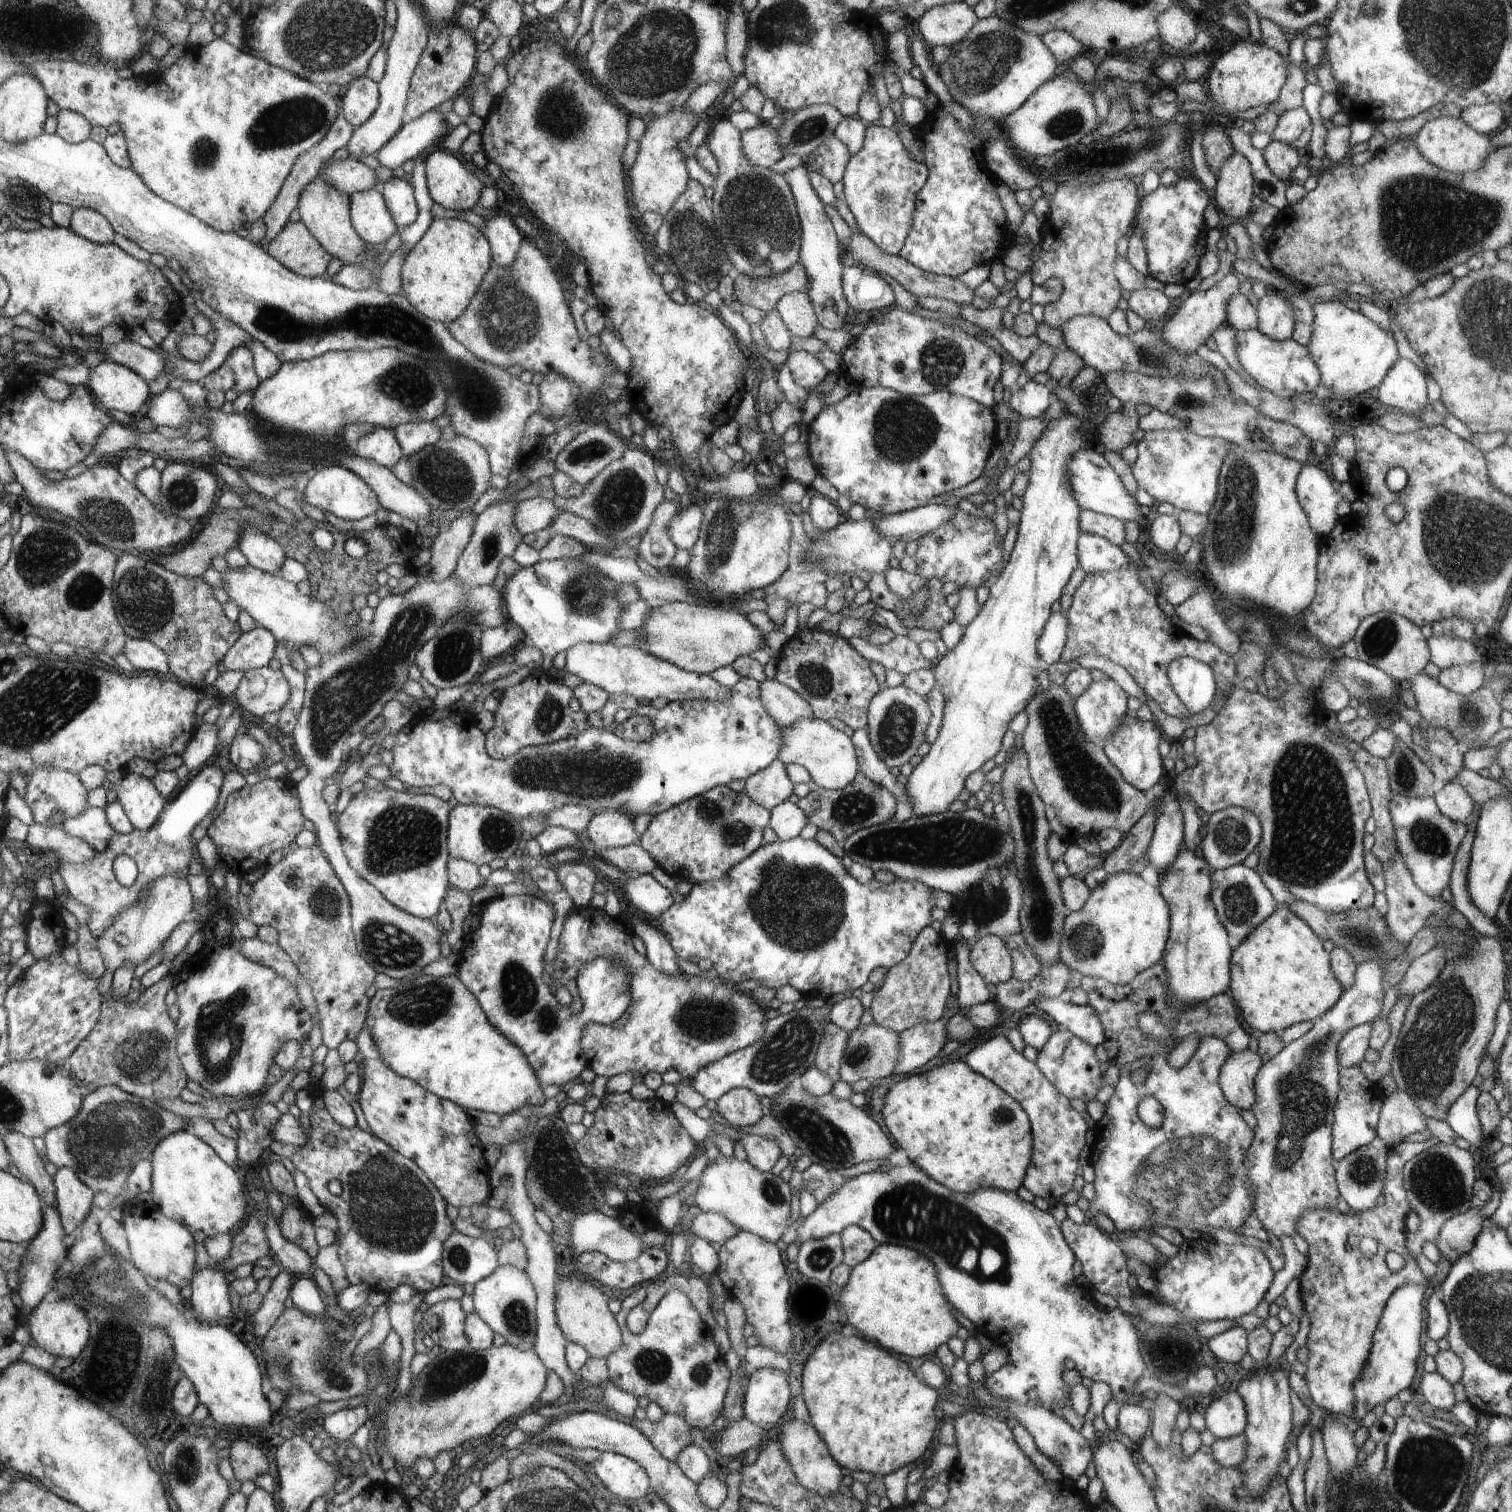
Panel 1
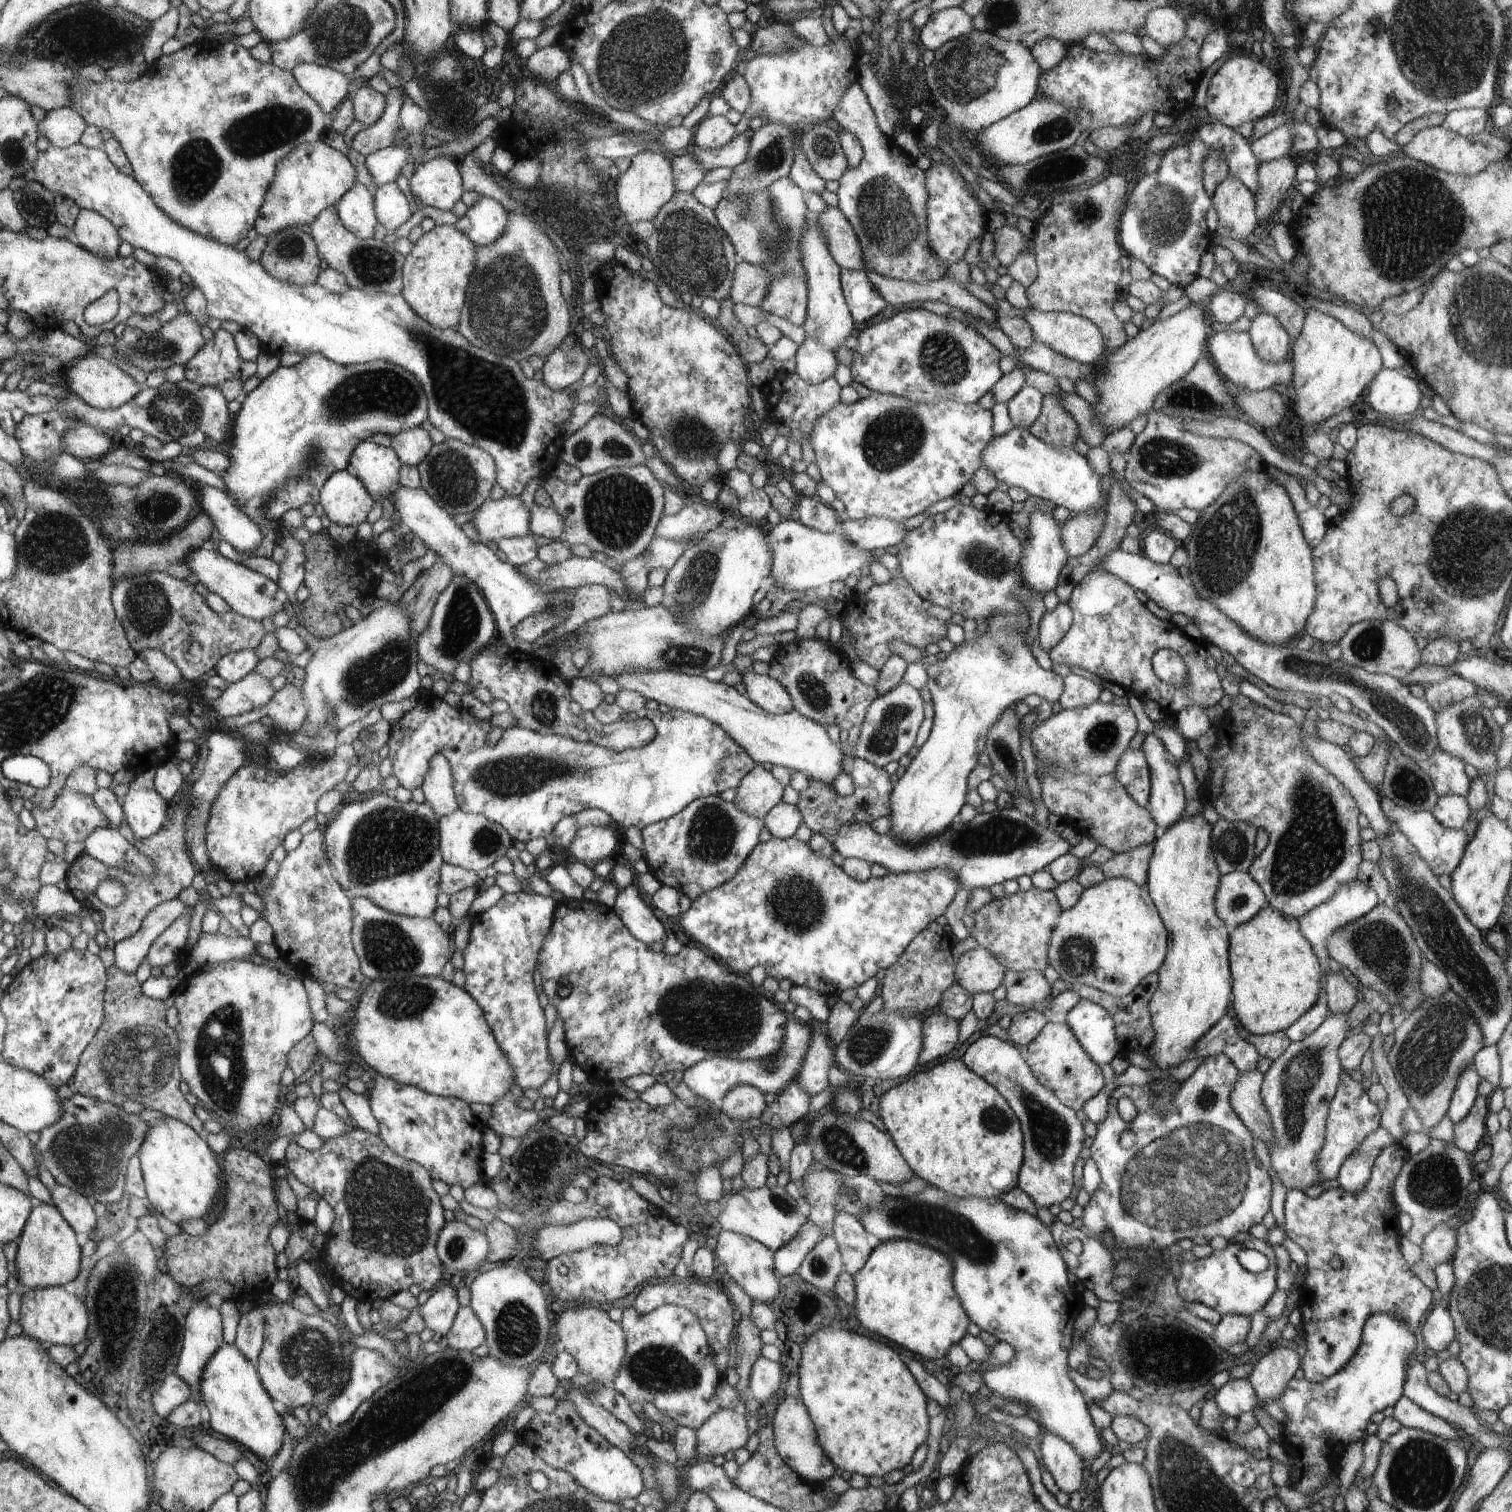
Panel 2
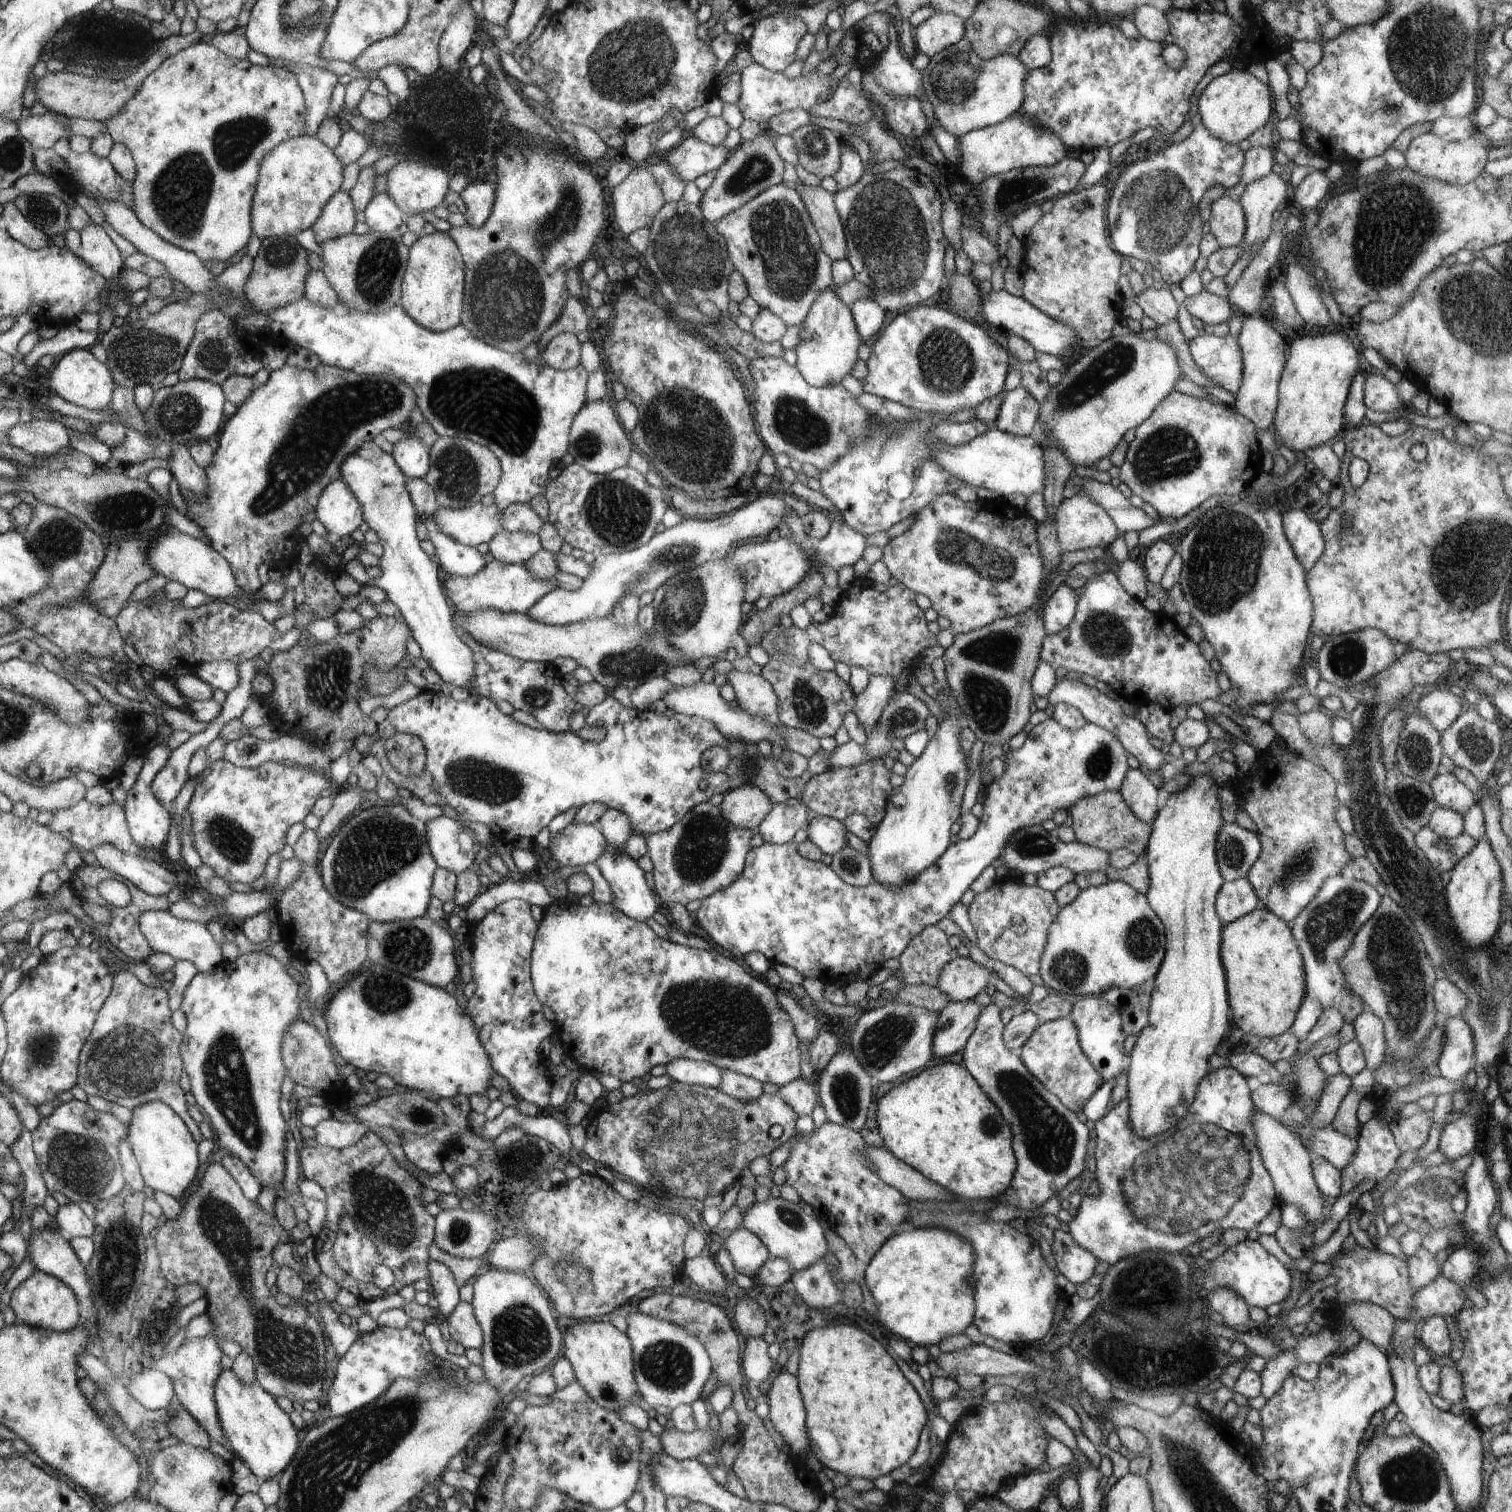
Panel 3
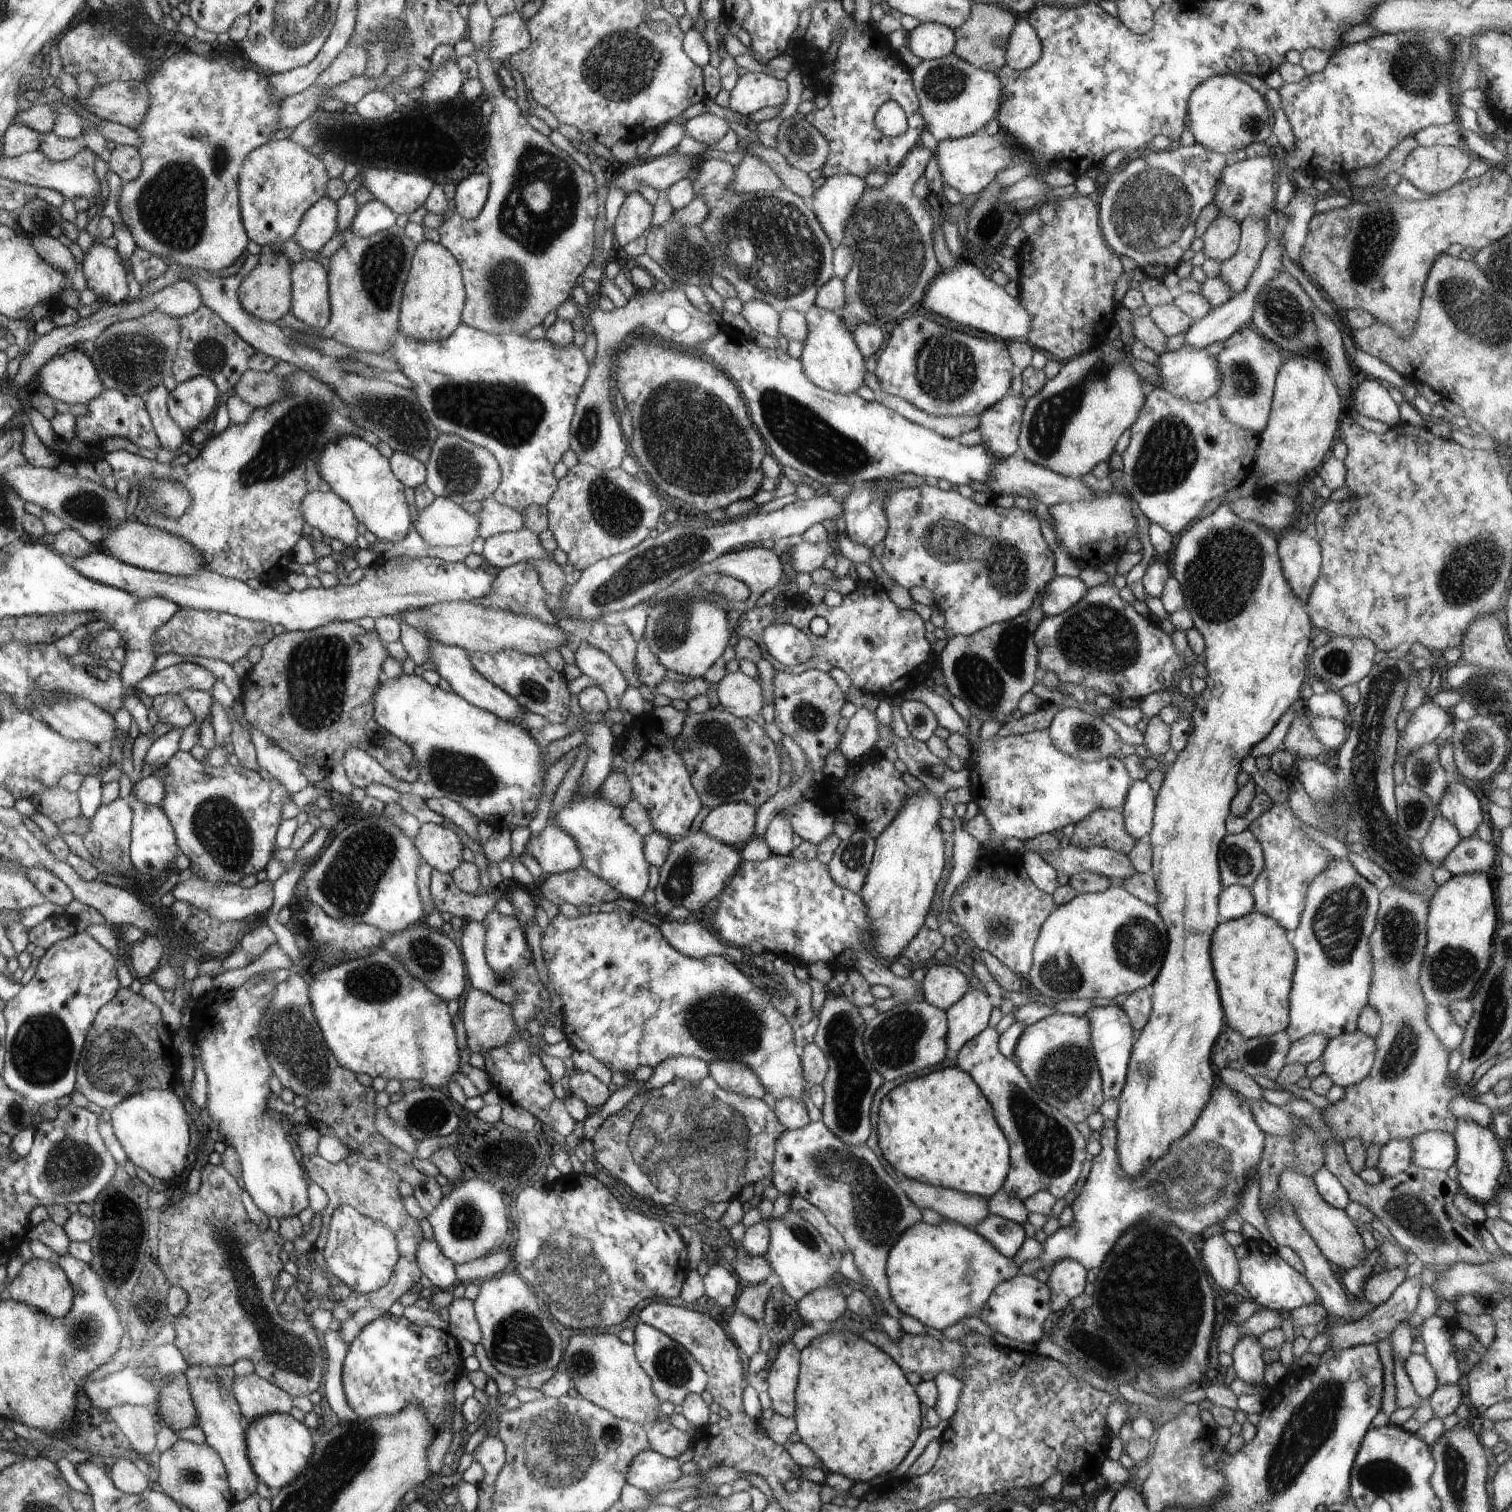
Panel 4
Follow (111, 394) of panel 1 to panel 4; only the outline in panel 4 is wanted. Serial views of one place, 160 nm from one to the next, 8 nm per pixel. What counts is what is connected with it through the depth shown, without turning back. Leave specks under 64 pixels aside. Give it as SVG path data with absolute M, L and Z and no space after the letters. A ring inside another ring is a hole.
M70 348L68 352L60 356L51 355L37 372L34 387L40 387L54 400L62 400L69 406L73 404L88 404L93 398L99 396L106 389L100 380L98 368L90 362L90 357L80 349Z

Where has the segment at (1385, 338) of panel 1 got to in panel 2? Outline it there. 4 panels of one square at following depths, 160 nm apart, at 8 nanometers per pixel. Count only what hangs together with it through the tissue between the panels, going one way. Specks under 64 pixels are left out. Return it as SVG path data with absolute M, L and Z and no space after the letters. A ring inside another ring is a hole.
M1305 305L1305 320L1289 357L1294 366L1294 400L1289 402L1307 429L1350 408L1384 368L1382 355L1372 338L1360 336L1340 320Z

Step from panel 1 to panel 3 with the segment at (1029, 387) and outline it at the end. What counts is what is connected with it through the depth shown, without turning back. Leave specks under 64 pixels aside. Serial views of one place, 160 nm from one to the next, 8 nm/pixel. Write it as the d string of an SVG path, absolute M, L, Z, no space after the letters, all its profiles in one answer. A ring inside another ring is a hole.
M1022 386L1008 391L991 428L1019 437L1030 437L1039 417L1039 402Z

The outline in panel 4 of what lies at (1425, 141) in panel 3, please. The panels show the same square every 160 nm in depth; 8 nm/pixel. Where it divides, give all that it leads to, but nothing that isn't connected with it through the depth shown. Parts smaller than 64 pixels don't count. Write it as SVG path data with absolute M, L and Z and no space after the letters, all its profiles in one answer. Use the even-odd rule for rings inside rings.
M1418 146L1408 154L1399 174L1422 192L1435 194L1462 181L1472 160L1474 155L1465 147Z

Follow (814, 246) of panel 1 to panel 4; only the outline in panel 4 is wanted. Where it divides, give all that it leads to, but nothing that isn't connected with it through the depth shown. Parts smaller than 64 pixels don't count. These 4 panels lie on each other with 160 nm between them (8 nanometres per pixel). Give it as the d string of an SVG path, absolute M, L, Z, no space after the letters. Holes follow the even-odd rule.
M812 306L805 312L809 333L803 340L803 366L816 386L824 390L853 395L864 384L864 357L847 324L835 312Z

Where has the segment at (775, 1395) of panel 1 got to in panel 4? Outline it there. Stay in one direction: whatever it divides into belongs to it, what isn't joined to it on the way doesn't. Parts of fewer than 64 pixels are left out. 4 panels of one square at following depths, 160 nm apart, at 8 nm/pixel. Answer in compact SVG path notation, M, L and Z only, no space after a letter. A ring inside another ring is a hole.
M736 1311L728 1319L728 1336L734 1340L748 1358L760 1351L760 1336L762 1336L763 1323L751 1316Z

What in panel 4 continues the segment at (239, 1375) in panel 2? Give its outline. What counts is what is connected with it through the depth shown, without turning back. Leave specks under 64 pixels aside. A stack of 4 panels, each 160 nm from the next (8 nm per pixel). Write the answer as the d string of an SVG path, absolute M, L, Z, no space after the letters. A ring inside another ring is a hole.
M270 1413L247 1425L249 1458L258 1480L276 1492L290 1485L309 1468L315 1450L312 1432L286 1414Z

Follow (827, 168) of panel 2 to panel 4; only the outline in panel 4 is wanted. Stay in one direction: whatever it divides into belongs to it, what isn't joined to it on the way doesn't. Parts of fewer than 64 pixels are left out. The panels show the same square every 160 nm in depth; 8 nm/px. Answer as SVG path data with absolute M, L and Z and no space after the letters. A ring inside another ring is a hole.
M790 117L779 126L776 150L787 158L791 167L808 173L824 166L829 144L806 118Z

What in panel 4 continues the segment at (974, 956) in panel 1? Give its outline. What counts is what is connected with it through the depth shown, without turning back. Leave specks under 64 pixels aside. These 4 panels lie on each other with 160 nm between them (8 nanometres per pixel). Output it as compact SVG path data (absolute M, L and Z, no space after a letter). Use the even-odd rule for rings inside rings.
M931 965L924 972L919 974L924 1001L937 1009L945 1011L971 988L966 976L952 965Z

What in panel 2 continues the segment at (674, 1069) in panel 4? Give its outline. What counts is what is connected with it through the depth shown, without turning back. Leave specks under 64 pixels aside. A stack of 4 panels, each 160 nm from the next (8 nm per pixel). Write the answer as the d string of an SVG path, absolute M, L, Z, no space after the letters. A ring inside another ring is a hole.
M790 1018L784 1032L782 1048L766 1060L739 1060L738 1058L713 1057L704 1059L684 1071L684 1084L700 1099L719 1105L724 1096L738 1084L750 1084L764 1094L780 1094L789 1083L796 1080L804 1064L812 1040L810 1027L803 1021Z

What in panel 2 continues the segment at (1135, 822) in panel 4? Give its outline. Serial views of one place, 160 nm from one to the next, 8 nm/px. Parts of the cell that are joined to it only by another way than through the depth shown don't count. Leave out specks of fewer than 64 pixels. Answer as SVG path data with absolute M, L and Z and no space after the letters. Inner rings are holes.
M1128 746L1120 756L1113 774L1134 802L1138 802L1140 806L1148 806L1151 792L1150 766L1142 746L1137 749Z

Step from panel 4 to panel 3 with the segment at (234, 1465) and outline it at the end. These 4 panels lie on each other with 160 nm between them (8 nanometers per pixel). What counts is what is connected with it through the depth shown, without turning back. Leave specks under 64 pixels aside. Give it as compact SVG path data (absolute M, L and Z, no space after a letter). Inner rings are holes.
M211 1332L204 1337L197 1337L192 1340L186 1339L173 1355L166 1355L156 1359L152 1364L152 1368L158 1369L170 1377L173 1382L175 1400L180 1402L182 1408L201 1424L211 1440L222 1444L234 1455L231 1444L228 1444L227 1436L224 1434L219 1412L217 1411L216 1390L217 1383L222 1375L220 1360L225 1354L222 1354L222 1350L218 1348L216 1341L216 1337Z

